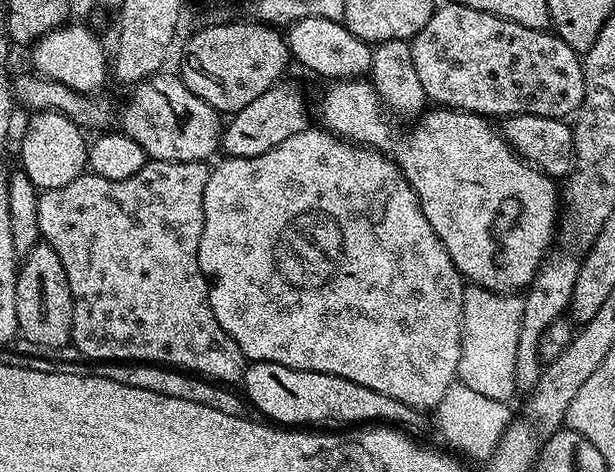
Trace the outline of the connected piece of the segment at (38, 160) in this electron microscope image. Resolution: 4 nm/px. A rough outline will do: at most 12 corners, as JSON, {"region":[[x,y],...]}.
{"region":[[33,111],[19,167],[36,189],[85,175],[85,129]]}

